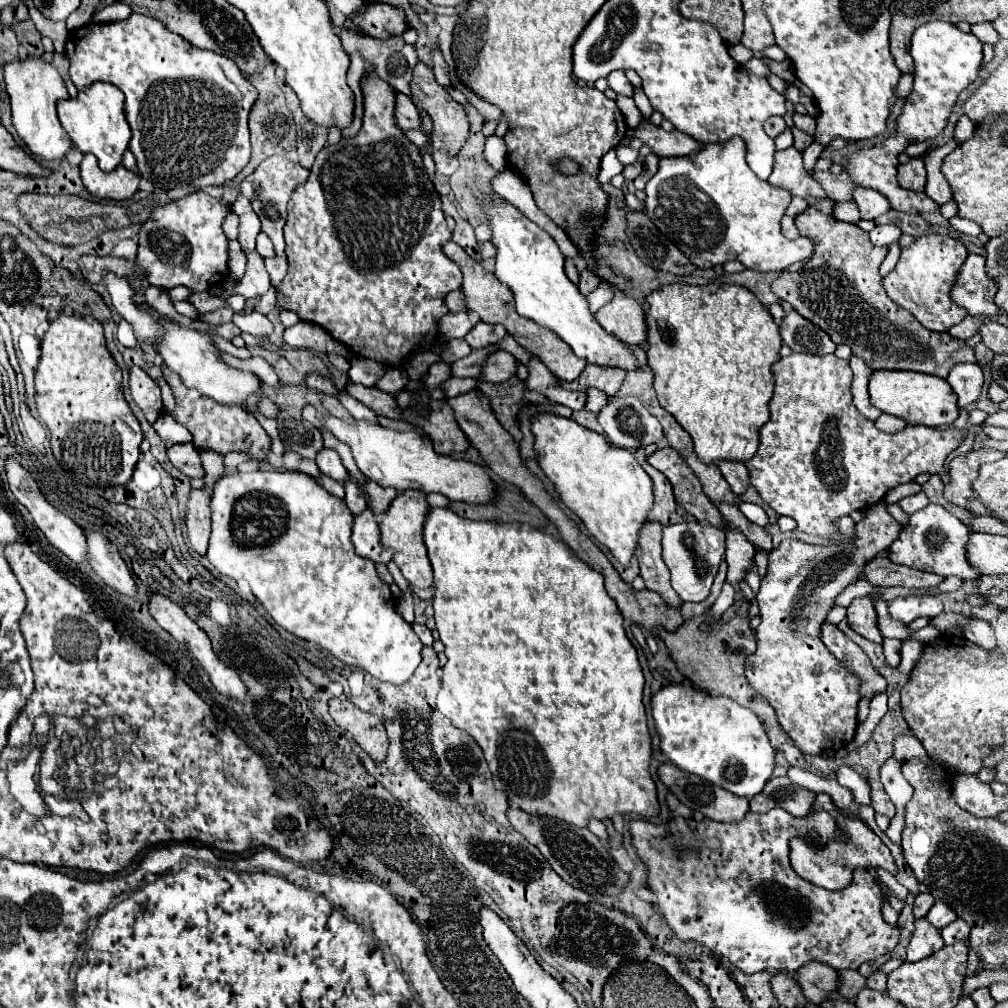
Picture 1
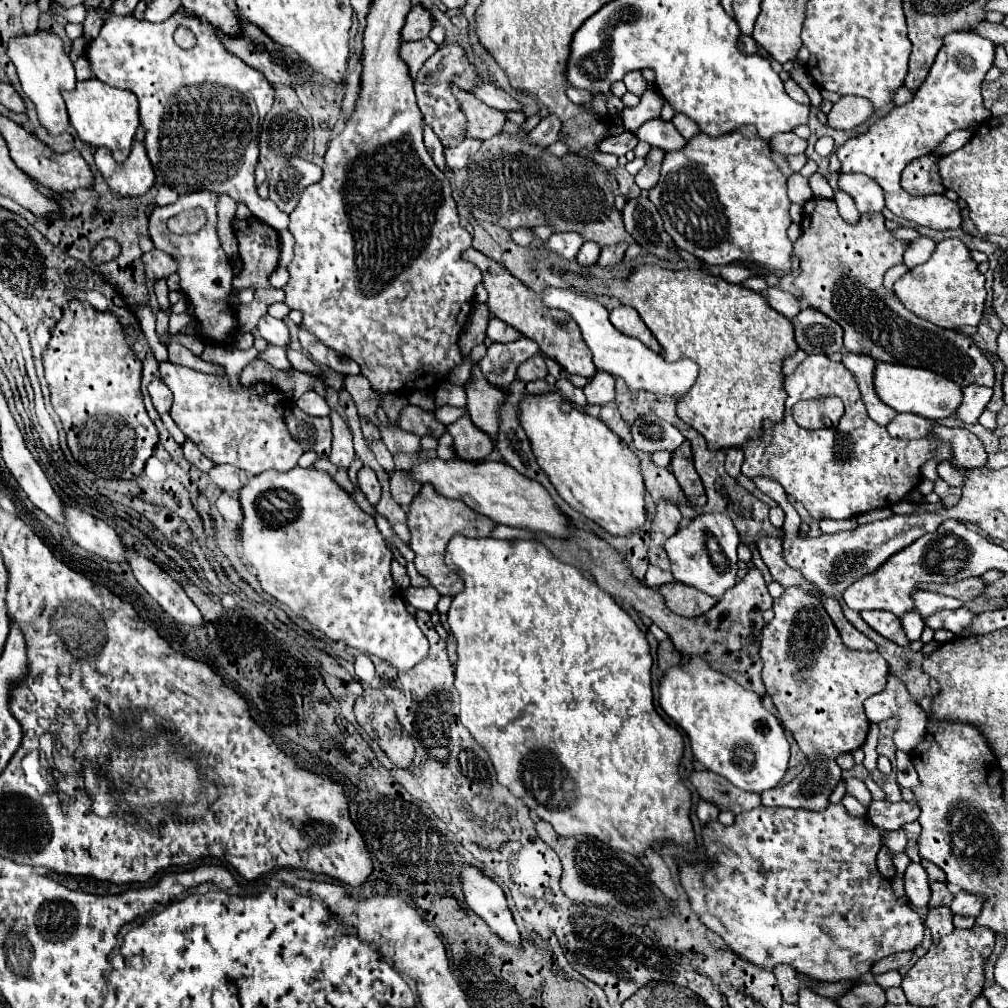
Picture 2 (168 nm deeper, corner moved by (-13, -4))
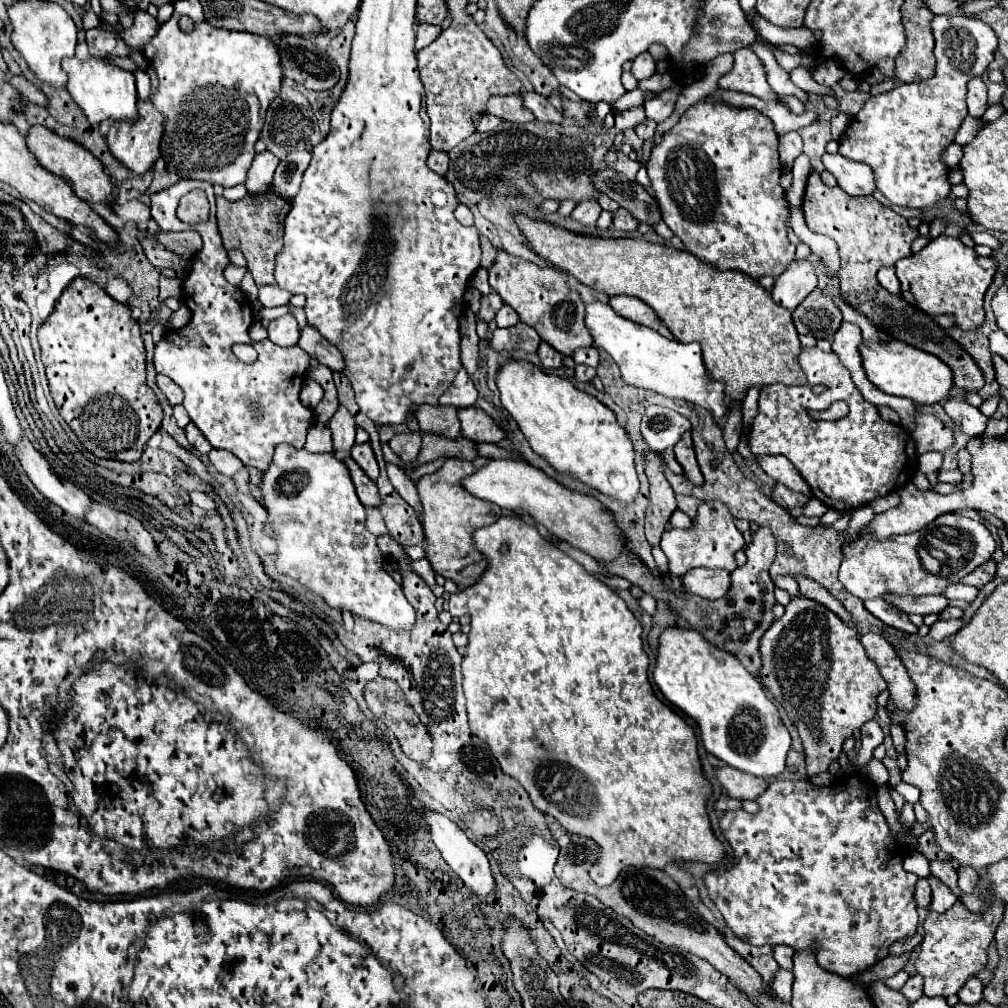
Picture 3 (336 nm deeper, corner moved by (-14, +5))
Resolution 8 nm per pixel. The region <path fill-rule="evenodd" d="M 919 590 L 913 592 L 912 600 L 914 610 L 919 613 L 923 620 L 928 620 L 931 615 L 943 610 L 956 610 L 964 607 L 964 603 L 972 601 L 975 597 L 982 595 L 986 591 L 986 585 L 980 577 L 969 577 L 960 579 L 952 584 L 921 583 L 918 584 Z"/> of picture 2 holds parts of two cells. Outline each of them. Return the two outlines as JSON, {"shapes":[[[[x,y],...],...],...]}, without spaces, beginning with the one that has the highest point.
{"shapes":[[[[980,577],[960,579],[960,581],[952,584],[921,583],[918,584],[918,588],[920,591],[930,591],[954,597],[954,599],[962,601],[963,604],[972,601],[986,591],[986,585]]],[[[920,589],[913,592],[912,600],[914,610],[919,613],[923,620],[928,620],[928,618],[931,618],[931,615],[937,614],[939,611],[956,610],[964,607],[964,604],[959,599],[941,595],[940,593],[920,591]]]]}

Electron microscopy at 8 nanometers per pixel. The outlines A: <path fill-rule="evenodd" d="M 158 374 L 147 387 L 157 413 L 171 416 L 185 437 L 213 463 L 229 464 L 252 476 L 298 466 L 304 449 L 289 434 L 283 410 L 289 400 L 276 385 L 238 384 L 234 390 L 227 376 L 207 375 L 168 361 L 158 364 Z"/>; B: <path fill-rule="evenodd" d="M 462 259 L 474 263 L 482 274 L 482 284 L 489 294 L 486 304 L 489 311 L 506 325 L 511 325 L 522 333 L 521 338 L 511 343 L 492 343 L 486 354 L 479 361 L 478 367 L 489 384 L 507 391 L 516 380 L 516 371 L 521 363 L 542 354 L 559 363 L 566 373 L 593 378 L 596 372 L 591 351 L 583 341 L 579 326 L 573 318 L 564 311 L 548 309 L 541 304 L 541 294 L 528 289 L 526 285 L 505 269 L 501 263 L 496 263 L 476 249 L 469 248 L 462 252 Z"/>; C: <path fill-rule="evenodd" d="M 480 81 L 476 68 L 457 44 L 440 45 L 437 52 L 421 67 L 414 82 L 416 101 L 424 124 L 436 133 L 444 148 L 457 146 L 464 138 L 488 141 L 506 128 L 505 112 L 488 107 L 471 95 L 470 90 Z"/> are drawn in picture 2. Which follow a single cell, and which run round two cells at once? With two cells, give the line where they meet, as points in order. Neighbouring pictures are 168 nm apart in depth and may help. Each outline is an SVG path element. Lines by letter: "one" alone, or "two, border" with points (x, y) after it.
A: two, border (159, 376), (170, 390), (173, 398), (168, 413)
B: two, border (522, 336), (532, 338), (538, 344), (540, 353)
C: two, border (469, 92), (452, 82), (448, 86), (463, 115), (461, 133), (464, 137)

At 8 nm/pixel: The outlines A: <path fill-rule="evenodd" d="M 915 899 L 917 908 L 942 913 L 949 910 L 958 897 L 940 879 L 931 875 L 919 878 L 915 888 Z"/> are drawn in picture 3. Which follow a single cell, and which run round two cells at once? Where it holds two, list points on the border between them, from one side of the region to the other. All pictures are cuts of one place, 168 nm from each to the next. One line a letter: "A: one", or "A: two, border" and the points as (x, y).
A: two, border (927, 878), (930, 887), (929, 908)

